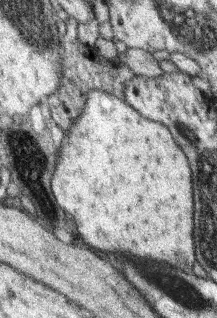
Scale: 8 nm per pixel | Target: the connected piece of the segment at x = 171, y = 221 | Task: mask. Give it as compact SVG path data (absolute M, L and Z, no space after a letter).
M104 91L88 93L84 113L62 141L58 167L52 169L52 195L65 213L72 215L75 235L100 251L169 263L192 273L195 259L194 199L190 161L170 130L142 118L127 102Z

